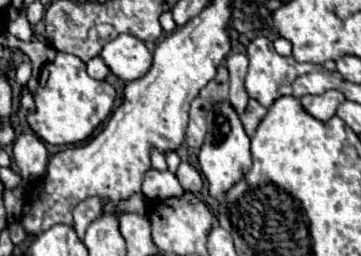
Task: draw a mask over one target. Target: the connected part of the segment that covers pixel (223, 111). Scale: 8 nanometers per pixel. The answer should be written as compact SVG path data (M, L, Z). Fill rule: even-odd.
M216 102L212 106L212 110L208 112L206 120L208 120L208 134L206 134L206 142L200 148L198 162L200 162L202 174L208 180L210 194L218 198L226 190L230 190L238 180L242 180L244 172L252 166L250 138L242 126L238 112L228 102Z

